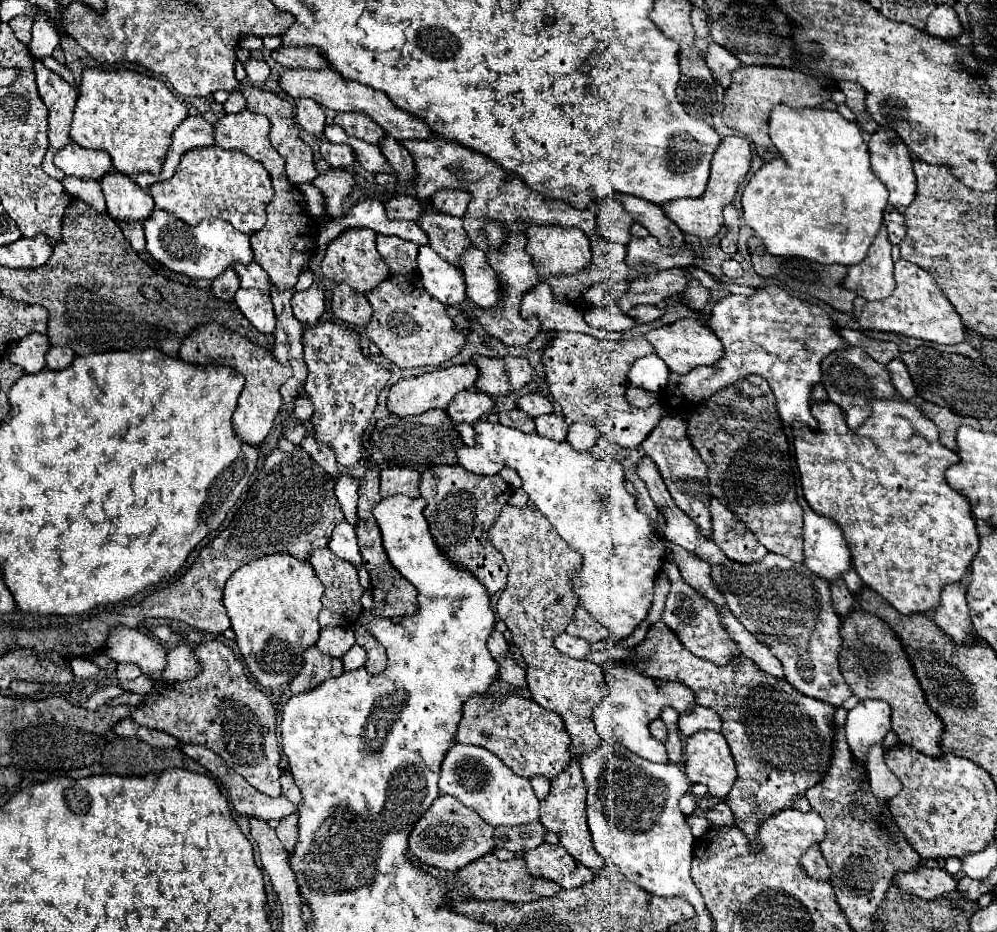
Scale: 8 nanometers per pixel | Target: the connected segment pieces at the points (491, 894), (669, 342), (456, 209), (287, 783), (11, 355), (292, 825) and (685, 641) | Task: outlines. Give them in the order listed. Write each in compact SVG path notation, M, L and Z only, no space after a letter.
M488 853L482 859L476 859L476 861L468 863L466 867L458 869L456 877L460 883L464 883L468 895L474 899L480 899L480 901L496 901L496 899L510 901L510 903L532 901L532 899L540 899L540 897L552 897L562 889L554 881L544 881L540 877L532 877L522 859L514 857L510 861L500 861L494 853Z
M682 319L672 325L662 325L660 329L648 331L644 337L654 347L654 353L668 365L668 369L678 375L686 375L700 365L714 365L722 357L722 343L702 321L696 319Z
M438 191L436 193L436 209L440 213L452 215L452 217L462 217L466 213L470 195L466 191Z
M282 771L280 783L282 783L282 793L284 793L290 801L294 801L294 805L298 805L298 803L300 803L300 789L296 787L296 783L294 783L294 779L292 779L292 775L290 775L288 771Z
M32 333L26 335L24 339L20 339L16 345L10 347L8 351L8 359L16 365L20 365L26 373L38 373L46 367L44 355L48 351L48 337L40 335L40 333Z
M294 813L290 817L284 817L280 821L280 827L276 829L276 835L282 841L284 849L288 853L292 853L294 847L296 847L296 843L298 843L298 813Z
M665 560L662 572L669 578L671 587L668 597L666 597L666 607L662 611L660 621L674 631L674 635L680 639L680 643L696 657L706 659L714 665L724 665L730 663L734 659L734 655L740 653L738 645L730 639L730 635L726 633L724 625L722 625L722 615L718 611L718 607L706 599L702 593L694 591L687 583L684 582L679 569L674 561Z

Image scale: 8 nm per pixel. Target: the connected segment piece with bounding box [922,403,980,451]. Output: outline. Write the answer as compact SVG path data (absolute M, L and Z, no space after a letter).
M924 403L924 405L922 405L922 411L936 423L936 427L938 427L938 431L940 431L940 441L942 441L948 449L952 449L952 451L958 449L958 445L956 445L958 427L970 425L970 427L974 427L974 429L980 429L978 419L956 415L956 413L948 411L948 409L940 409L940 407L934 405L934 403Z

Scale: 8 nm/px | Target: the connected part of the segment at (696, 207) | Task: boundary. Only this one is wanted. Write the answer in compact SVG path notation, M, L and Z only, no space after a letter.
M724 137L722 143L718 145L714 159L712 159L712 169L710 169L710 179L706 185L706 191L698 198L681 198L672 200L670 203L662 203L662 211L666 217L670 217L684 233L696 235L700 239L710 239L714 237L720 227L722 227L722 209L724 205L732 203L740 183L746 179L746 173L750 169L750 143L744 137Z

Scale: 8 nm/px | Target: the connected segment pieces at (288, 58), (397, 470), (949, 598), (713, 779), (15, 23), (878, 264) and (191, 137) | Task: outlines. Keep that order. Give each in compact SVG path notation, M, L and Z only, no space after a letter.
M278 47L272 51L272 59L282 67L292 67L292 69L328 67L328 61L318 53L316 47Z
M386 467L380 471L380 497L420 497L420 473L408 467Z
M948 583L942 589L942 599L938 609L934 611L934 621L940 629L944 629L958 643L972 643L974 629L970 621L970 611L966 605L966 585L964 583Z
M700 731L686 741L684 771L692 783L704 783L712 797L724 799L736 779L736 765L722 733Z
M20 15L20 17L14 17L8 25L12 27L12 31L14 31L14 35L18 37L18 41L20 43L28 43L31 40L31 29L32 29L32 17L30 15Z
M882 225L868 249L866 259L862 259L862 263L858 265L848 267L848 275L842 285L856 291L866 301L886 299L894 291L894 263L890 249L892 245L886 237L886 227Z
M186 117L176 129L174 129L174 135L172 135L172 145L170 145L170 151L166 153L166 159L164 159L164 165L162 165L162 171L158 175L150 175L150 173L138 173L134 177L134 181L144 189L148 191L152 183L156 181L168 181L172 177L172 173L176 173L176 167L180 163L180 157L190 151L190 149L196 149L196 147L208 147L208 145L214 145L214 137L212 137L212 123L208 123L206 119L202 117Z

